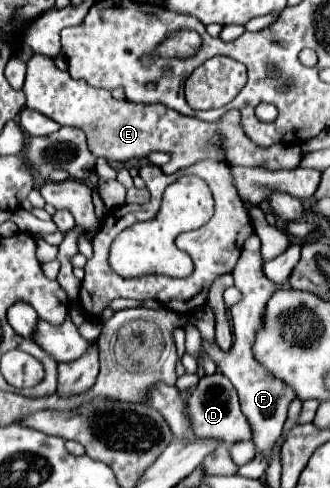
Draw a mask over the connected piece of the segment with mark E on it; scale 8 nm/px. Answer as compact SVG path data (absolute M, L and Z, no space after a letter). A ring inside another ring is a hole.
M33 55L27 63L27 77L23 85L23 93L27 95L25 107L35 109L49 119L57 121L59 125L69 125L83 129L87 135L89 151L97 157L107 157L109 161L127 161L127 159L141 159L147 157L151 151L167 151L171 153L171 161L167 163L167 173L175 173L179 169L191 167L197 161L203 159L217 159L225 161L229 165L243 165L243 167L265 167L265 169L295 169L301 161L301 149L299 145L273 145L269 149L255 145L241 129L239 125L239 111L229 111L219 123L205 123L197 117L187 117L177 113L175 109L169 109L163 103L133 103L133 101L117 101L111 97L111 91L97 89L87 85L85 81L75 81L67 71L61 71L55 65L55 57L43 57Z

